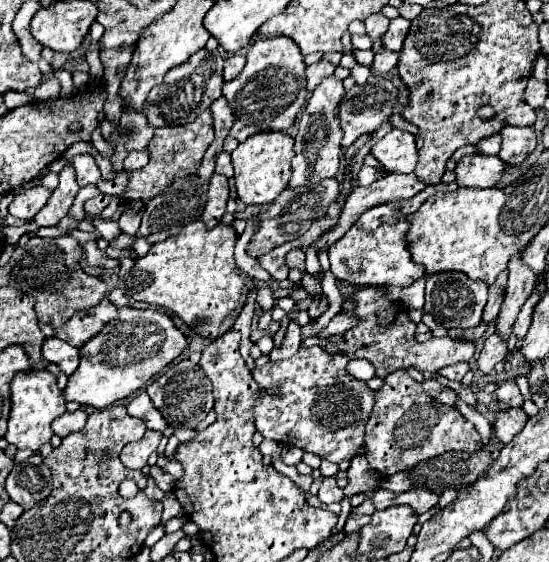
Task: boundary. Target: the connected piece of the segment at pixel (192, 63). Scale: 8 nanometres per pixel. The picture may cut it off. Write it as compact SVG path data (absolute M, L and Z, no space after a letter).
M206 47L194 53L186 63L176 65L164 75L164 81L148 93L148 103L144 107L144 115L148 125L152 127L168 127L168 125L188 125L192 123L204 109L212 105L218 97L222 97L222 65L224 57L220 51L208 51Z

